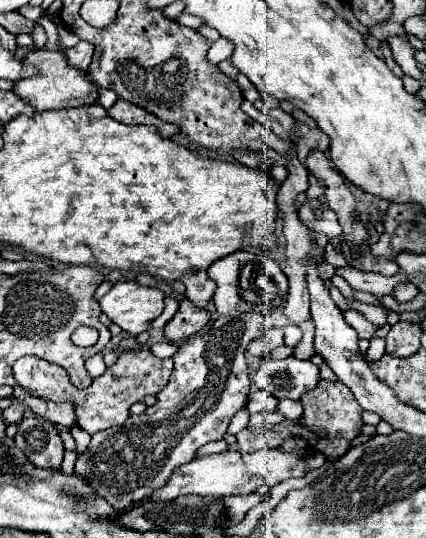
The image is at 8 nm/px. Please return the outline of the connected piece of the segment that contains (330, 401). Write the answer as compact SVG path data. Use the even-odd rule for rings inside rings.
M320 379L316 389L304 393L300 403L304 407L304 415L296 423L282 421L272 427L262 427L264 433L258 433L258 435L256 435L256 431L242 429L236 435L236 441L240 445L240 453L252 453L252 451L266 449L266 447L280 447L280 443L284 443L286 439L298 437L298 439L304 439L312 449L318 449L320 453L324 453L326 459L330 459L330 461L340 459L352 447L352 439L360 435L360 427L364 425L362 417L360 417L362 407L356 403L356 397L352 395L352 391L342 381Z

